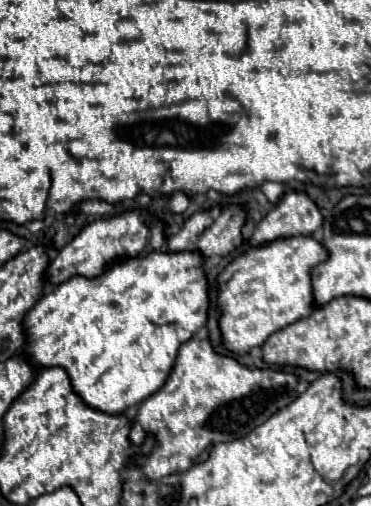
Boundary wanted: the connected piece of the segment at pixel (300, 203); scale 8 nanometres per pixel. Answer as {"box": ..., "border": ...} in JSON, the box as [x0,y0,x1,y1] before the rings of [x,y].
{"box":[248,193,322,245],"border":[[[286,193],[278,205],[258,223],[248,239],[250,245],[266,245],[282,237],[312,235],[322,227],[320,209],[306,193]]]}

